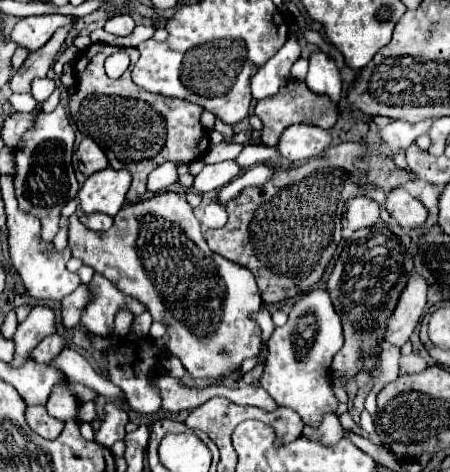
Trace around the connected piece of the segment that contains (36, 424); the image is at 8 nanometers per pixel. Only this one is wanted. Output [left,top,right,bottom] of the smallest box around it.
[26,406,64,438]

